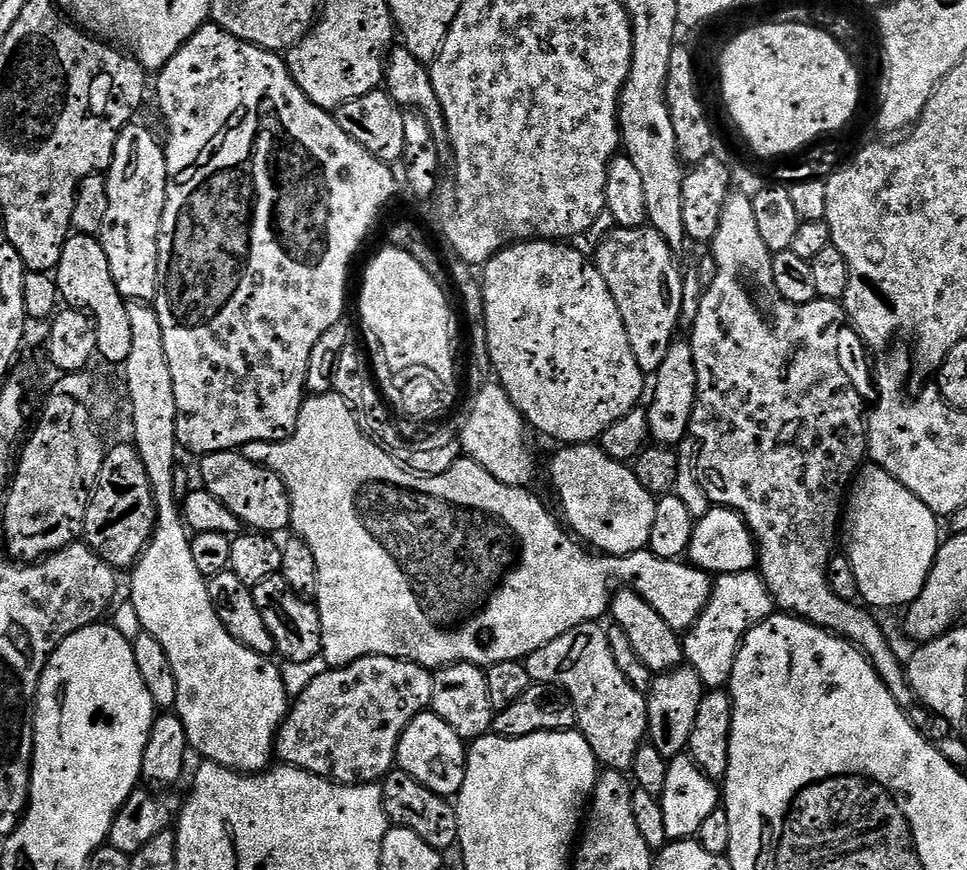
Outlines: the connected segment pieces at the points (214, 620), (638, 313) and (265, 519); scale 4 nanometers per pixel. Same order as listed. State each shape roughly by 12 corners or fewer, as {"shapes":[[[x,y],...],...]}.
{"shapes":[[[127,301],[132,436],[156,503],[131,569],[189,749],[273,763],[279,667],[238,642],[174,498],[174,381],[151,303]],[[651,226],[596,247],[634,350],[654,374],[684,312],[677,253]],[[243,451],[199,457],[199,483],[241,525],[292,523],[284,479]]]}

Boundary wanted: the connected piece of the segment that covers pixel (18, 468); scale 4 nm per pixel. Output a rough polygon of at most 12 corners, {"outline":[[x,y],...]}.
{"outline":[[61,375],[19,449],[6,552],[77,543],[116,400]]}

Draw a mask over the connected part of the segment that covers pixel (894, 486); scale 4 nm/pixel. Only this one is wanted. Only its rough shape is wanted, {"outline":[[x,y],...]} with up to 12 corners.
{"outline":[[861,467],[842,540],[869,609],[926,586],[938,517],[898,478]]}

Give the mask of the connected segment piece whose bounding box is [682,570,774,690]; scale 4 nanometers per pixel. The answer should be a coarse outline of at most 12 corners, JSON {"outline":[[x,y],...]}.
{"outline":[[759,571],[715,577],[682,636],[705,689],[731,681],[744,635],[773,612]]}

